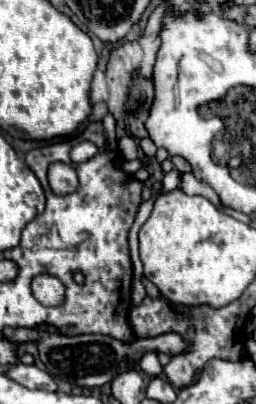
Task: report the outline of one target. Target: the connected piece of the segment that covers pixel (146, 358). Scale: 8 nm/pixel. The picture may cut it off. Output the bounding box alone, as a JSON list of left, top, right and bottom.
[138,353,162,377]

